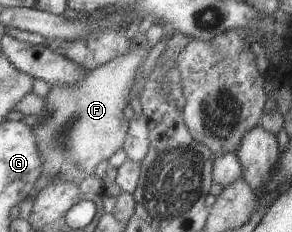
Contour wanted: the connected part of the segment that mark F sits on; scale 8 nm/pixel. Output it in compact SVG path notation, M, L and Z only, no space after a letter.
M137 32L132 38L129 52L116 54L110 61L87 71L76 83L49 87L47 95L41 98L45 101L46 113L44 116L37 115L39 122L29 127L42 160L40 174L55 177L53 182L60 180L61 183L71 183L77 189L79 183L94 172L95 166L101 160L107 161L116 150L122 148L128 129L128 120L123 117L123 108L128 104L129 89L134 83L135 70L147 55L149 47L148 39L144 34L145 32Z

